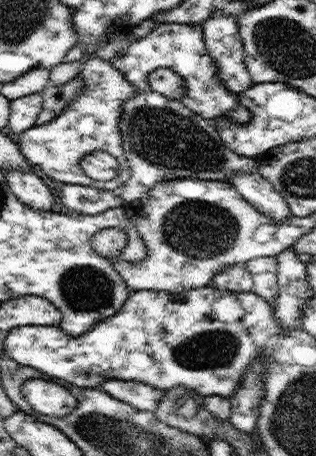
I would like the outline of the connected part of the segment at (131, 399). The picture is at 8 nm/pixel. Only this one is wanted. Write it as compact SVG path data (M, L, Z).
M105 379L101 384L101 389L114 398L142 411L156 410L161 398L166 393L164 390L152 388L142 382L118 379Z

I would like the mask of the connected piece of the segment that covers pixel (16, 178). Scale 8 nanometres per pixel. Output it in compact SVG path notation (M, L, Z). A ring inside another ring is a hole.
M4 171L10 190L18 200L34 210L52 210L54 197L48 186L33 171Z

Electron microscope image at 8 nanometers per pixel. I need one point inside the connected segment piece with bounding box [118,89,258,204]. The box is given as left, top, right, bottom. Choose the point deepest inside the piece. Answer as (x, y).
(162, 139)

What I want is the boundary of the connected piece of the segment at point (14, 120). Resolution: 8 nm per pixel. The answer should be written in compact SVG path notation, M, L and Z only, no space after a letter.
M43 92L30 94L10 101L10 114L8 126L12 132L20 134L32 128L44 104Z

